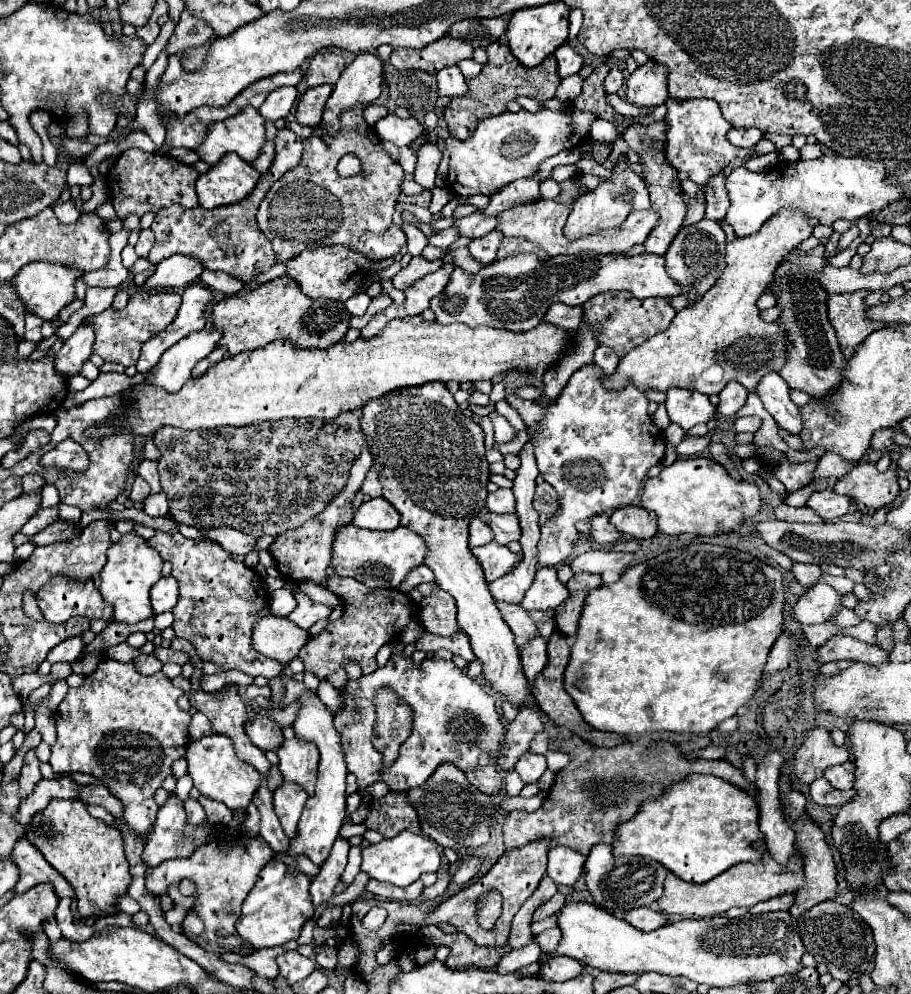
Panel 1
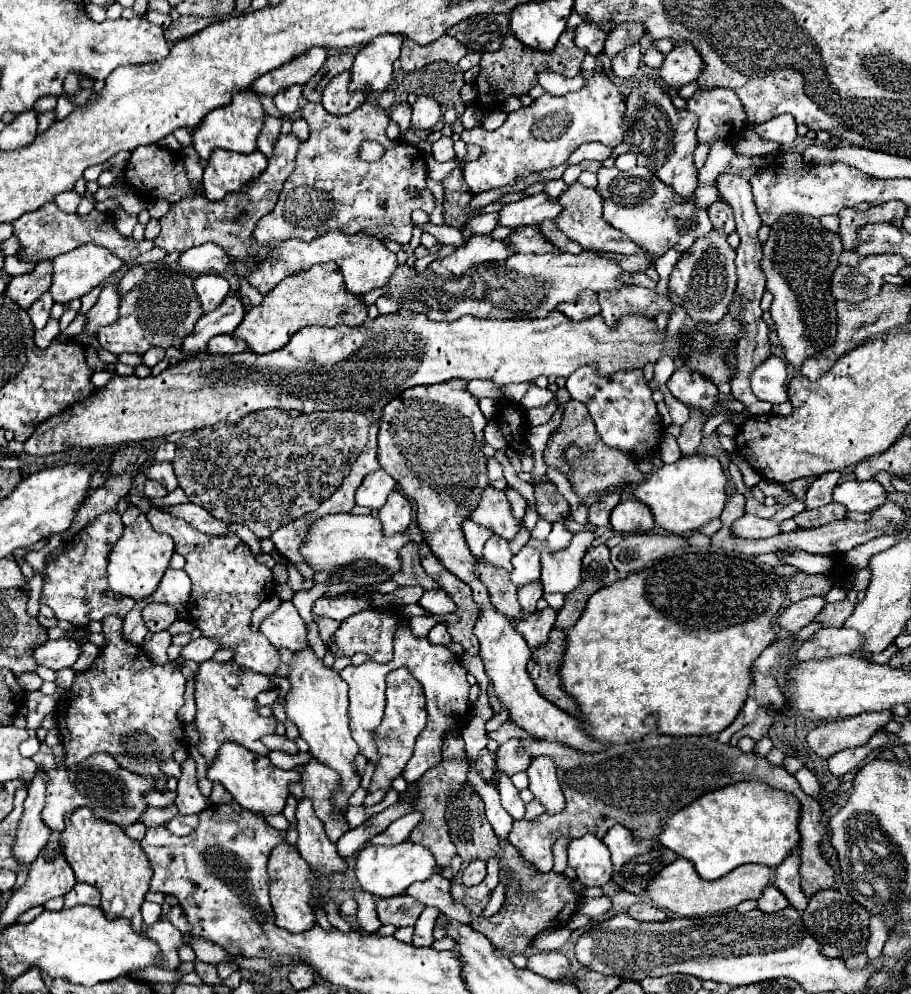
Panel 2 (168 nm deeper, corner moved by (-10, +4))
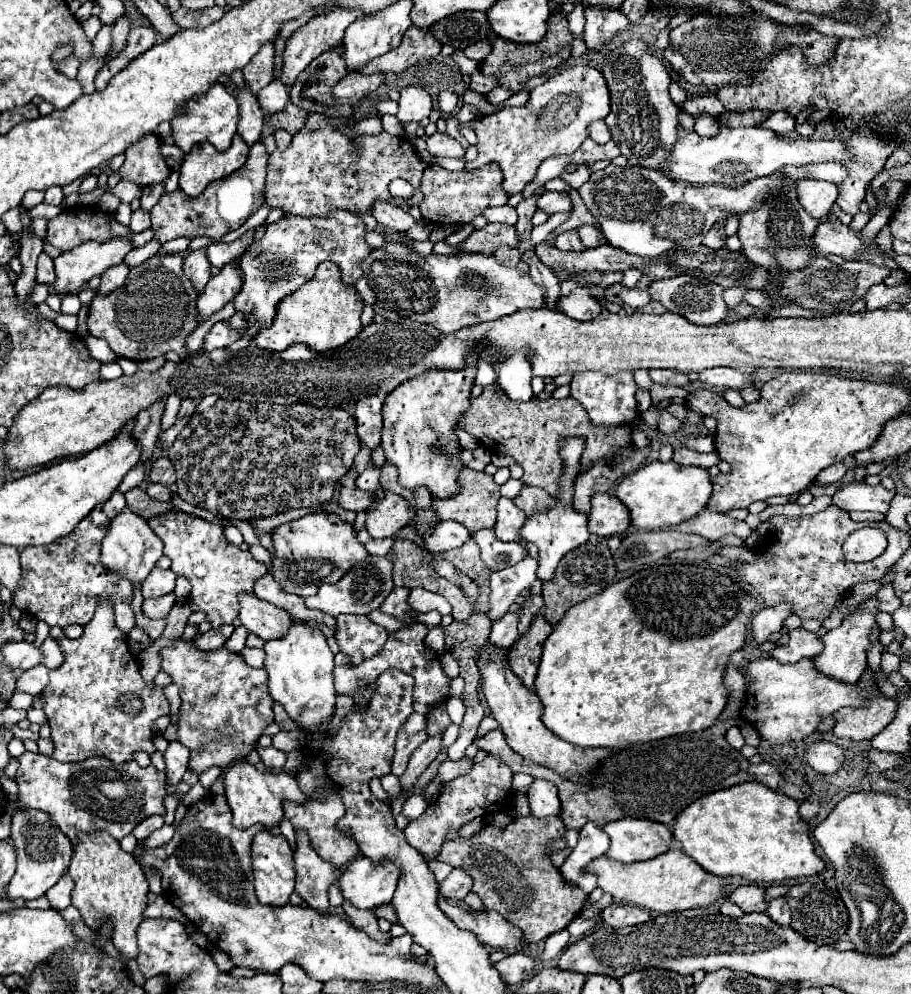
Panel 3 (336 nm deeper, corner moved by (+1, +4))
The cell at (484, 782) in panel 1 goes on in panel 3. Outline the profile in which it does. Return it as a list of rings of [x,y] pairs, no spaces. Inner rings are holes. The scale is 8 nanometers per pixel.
[[[461,758],[461,760],[443,760],[441,764],[439,764],[439,768],[437,768],[437,774],[435,774],[435,778],[433,780],[437,780],[437,782],[449,782],[449,780],[453,780],[453,778],[457,778],[457,776],[463,776],[463,774],[467,774],[469,770],[471,770],[471,766],[473,766],[473,760],[471,758]]]

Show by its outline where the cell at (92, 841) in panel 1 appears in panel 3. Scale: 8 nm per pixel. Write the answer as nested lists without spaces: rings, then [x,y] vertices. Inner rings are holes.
[[[79,834],[79,844],[73,846],[73,858],[69,864],[69,876],[75,882],[73,888],[73,906],[79,908],[85,924],[91,930],[99,930],[105,922],[113,926],[113,944],[125,960],[133,960],[139,954],[137,948],[137,928],[143,922],[143,912],[149,904],[147,878],[137,864],[137,860],[123,852],[119,842],[105,834]]]

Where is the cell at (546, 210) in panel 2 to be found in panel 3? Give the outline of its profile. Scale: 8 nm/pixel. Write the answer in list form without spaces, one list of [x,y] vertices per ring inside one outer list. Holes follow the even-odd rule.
[[[545,192],[537,200],[537,208],[541,208],[547,214],[555,214],[555,212],[571,212],[573,204],[567,192]]]

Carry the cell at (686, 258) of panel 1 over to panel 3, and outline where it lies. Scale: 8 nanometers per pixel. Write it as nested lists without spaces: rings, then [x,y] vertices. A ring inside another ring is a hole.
[[[677,276],[669,280],[655,280],[649,286],[649,296],[651,300],[661,302],[669,312],[681,314],[695,324],[719,324],[727,314],[727,306],[723,302],[723,288],[700,277]]]

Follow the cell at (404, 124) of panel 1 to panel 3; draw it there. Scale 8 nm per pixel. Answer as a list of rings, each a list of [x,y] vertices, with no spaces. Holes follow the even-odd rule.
[[[407,86],[401,90],[399,112],[395,116],[399,118],[401,124],[407,124],[411,120],[419,122],[429,116],[431,108],[433,108],[433,102],[427,90],[421,90],[419,86]]]

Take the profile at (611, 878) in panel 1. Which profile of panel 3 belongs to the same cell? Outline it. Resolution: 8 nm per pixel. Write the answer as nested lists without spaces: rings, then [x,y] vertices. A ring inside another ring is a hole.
[[[621,818],[617,822],[609,822],[603,830],[611,840],[607,856],[625,864],[655,858],[673,846],[671,830],[661,826],[661,822]]]

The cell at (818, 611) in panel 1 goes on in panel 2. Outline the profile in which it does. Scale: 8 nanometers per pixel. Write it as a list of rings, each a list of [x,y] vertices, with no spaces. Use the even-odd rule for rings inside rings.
[[[812,596],[812,598],[804,598],[796,604],[792,604],[790,608],[786,608],[786,612],[782,612],[778,616],[778,624],[782,628],[786,628],[792,634],[798,634],[800,628],[808,626],[810,622],[814,622],[814,618],[822,612],[826,600],[822,596]]]

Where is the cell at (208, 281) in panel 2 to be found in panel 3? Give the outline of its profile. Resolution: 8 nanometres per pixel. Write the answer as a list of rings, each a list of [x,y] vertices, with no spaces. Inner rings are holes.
[[[199,248],[199,250],[193,250],[189,252],[189,256],[185,258],[185,266],[183,266],[183,272],[185,276],[193,282],[193,286],[197,288],[197,292],[201,294],[205,284],[209,282],[211,278],[211,272],[209,272],[209,260],[205,258],[205,248]]]

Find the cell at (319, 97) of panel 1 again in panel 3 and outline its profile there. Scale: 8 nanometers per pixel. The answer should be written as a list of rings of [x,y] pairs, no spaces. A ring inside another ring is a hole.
[[[349,72],[335,88],[333,94],[341,104],[359,104],[363,98],[371,96],[385,82],[385,74],[377,72],[373,76],[363,76],[359,72]]]

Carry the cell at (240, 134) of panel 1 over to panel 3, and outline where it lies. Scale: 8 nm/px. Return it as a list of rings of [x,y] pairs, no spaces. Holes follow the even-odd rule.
[[[217,82],[209,88],[209,92],[185,102],[183,112],[171,120],[171,134],[175,146],[179,146],[183,152],[189,152],[191,146],[197,142],[211,142],[217,150],[227,150],[231,146],[233,134],[237,132],[237,120],[239,120],[239,106],[235,94],[229,94],[227,88]]]

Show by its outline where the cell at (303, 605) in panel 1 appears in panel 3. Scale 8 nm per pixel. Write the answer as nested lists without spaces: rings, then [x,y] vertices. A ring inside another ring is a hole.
[[[369,556],[369,562],[365,562],[365,566],[353,566],[353,570],[349,570],[349,574],[345,574],[339,582],[321,584],[315,596],[305,598],[305,604],[309,608],[323,610],[331,616],[369,614],[369,612],[377,610],[383,604],[383,600],[391,594],[391,590],[395,588],[391,572],[393,572],[393,564],[389,562],[387,556]],[[353,578],[357,578],[357,582]]]

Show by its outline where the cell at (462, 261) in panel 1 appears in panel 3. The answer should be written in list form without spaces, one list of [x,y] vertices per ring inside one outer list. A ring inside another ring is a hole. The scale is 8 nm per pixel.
[[[375,202],[373,204],[373,216],[379,224],[389,226],[397,232],[407,232],[415,224],[411,214],[403,212],[399,206],[393,206],[391,202]]]

